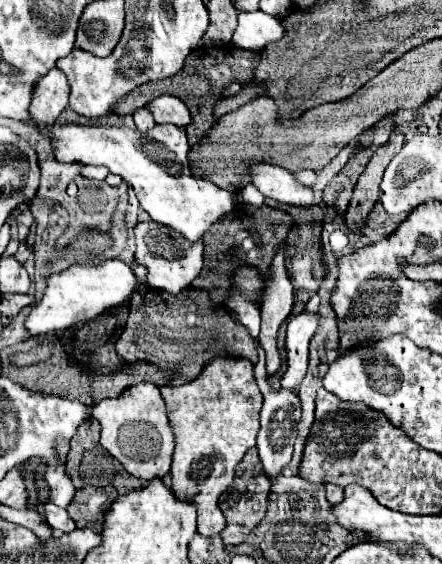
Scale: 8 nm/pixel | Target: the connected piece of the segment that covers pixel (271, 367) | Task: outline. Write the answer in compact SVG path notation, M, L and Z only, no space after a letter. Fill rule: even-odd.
M285 242L281 244L273 264L271 280L261 304L261 334L259 340L267 354L267 376L273 376L281 368L281 358L277 350L277 330L287 320L293 308L293 288L285 270Z

